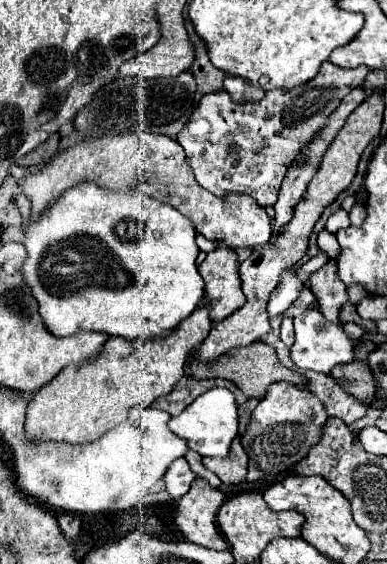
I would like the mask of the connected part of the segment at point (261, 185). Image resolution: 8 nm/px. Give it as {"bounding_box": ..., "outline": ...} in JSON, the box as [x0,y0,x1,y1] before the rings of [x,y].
{"bounding_box":[176,62,366,206],"outline":[[[326,62],[322,64],[320,74],[314,80],[294,88],[292,92],[266,92],[266,96],[260,102],[234,104],[234,100],[230,100],[230,96],[226,96],[226,92],[222,90],[208,92],[206,96],[202,96],[198,108],[190,116],[190,122],[182,128],[182,132],[176,138],[186,152],[186,160],[196,176],[196,182],[216,196],[222,196],[224,192],[244,192],[250,194],[260,206],[274,206],[288,164],[296,160],[300,150],[326,124],[328,116],[340,106],[340,100],[364,82],[366,74],[366,66],[344,70],[332,62]]]}

